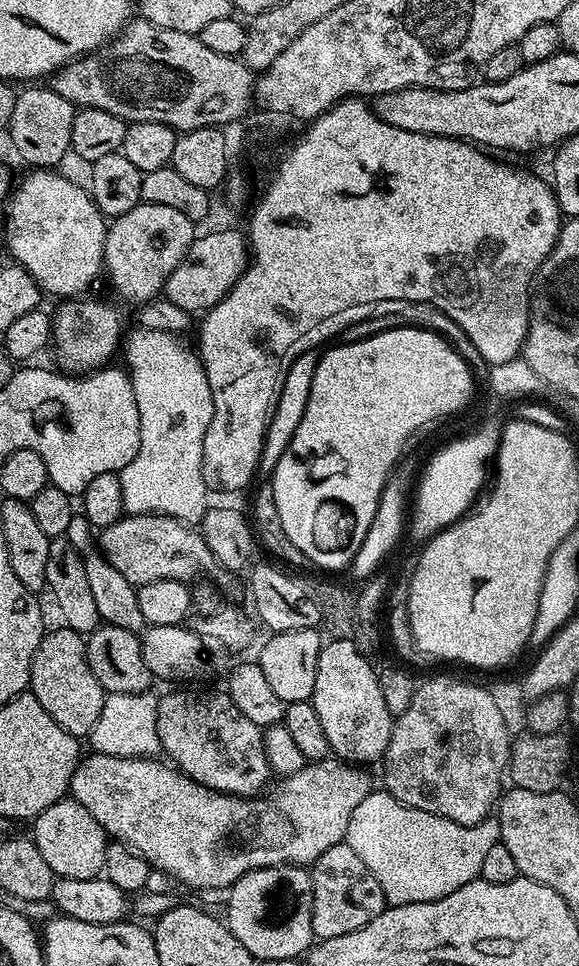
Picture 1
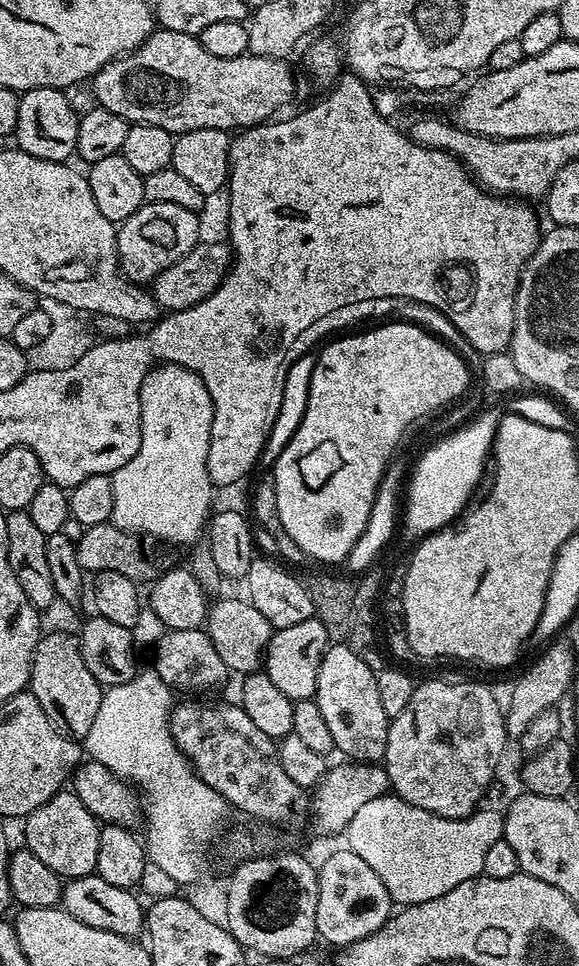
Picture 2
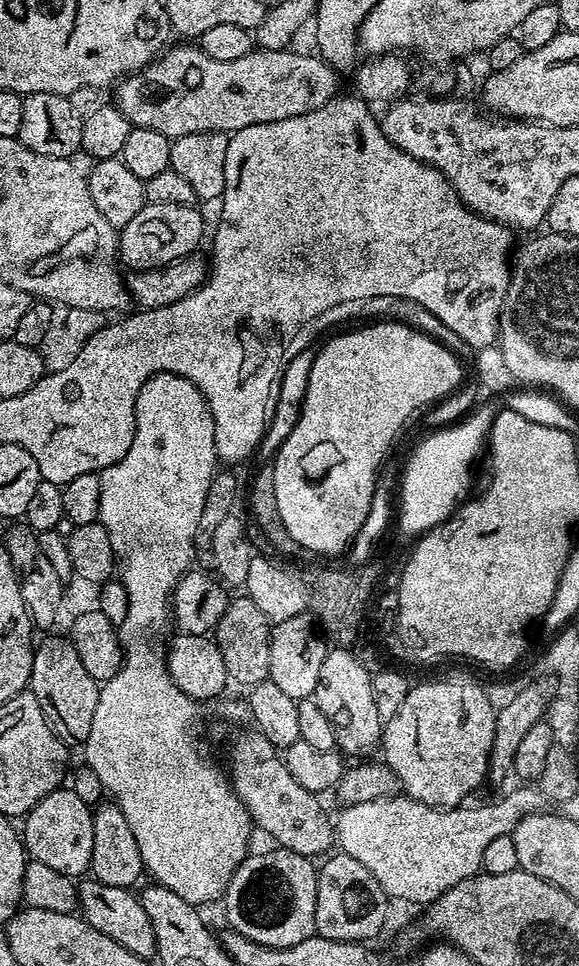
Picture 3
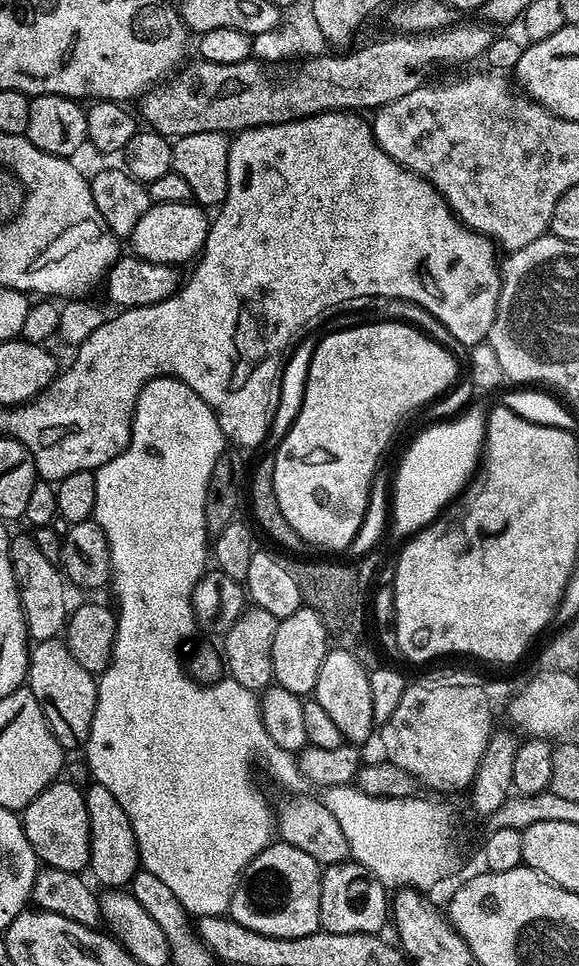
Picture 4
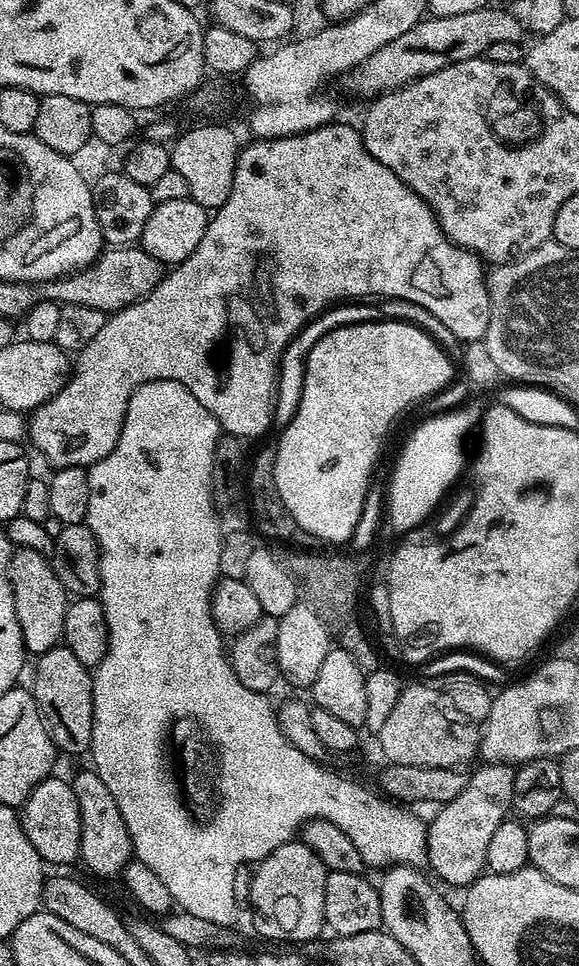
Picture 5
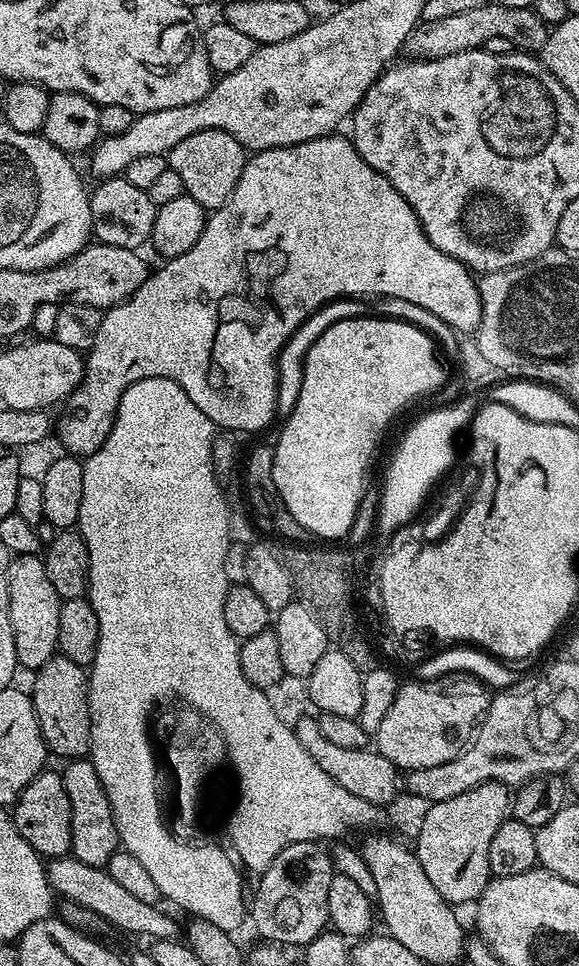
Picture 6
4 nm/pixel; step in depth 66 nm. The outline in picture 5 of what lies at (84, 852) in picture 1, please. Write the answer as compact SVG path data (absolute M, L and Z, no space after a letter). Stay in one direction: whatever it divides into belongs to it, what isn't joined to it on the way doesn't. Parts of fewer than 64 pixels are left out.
M53 774L47 776L42 782L38 782L38 786L34 786L34 790L28 795L26 802L19 809L18 815L26 838L30 838L30 846L34 846L34 850L38 850L38 854L45 865L72 863L75 865L79 861L82 820L78 810L78 798L74 798L74 790L67 779L63 780L59 774Z

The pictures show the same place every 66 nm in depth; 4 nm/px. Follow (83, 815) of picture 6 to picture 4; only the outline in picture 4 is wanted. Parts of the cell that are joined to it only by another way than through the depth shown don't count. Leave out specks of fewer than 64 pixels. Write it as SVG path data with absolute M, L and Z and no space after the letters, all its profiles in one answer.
M92 782L89 788L83 789L84 801L86 802L86 814L90 818L90 858L88 868L92 872L91 879L101 889L109 888L127 889L131 885L136 873L141 871L140 851L138 842L134 838L134 826L130 826L130 818L126 818L126 810L106 790L106 786Z

